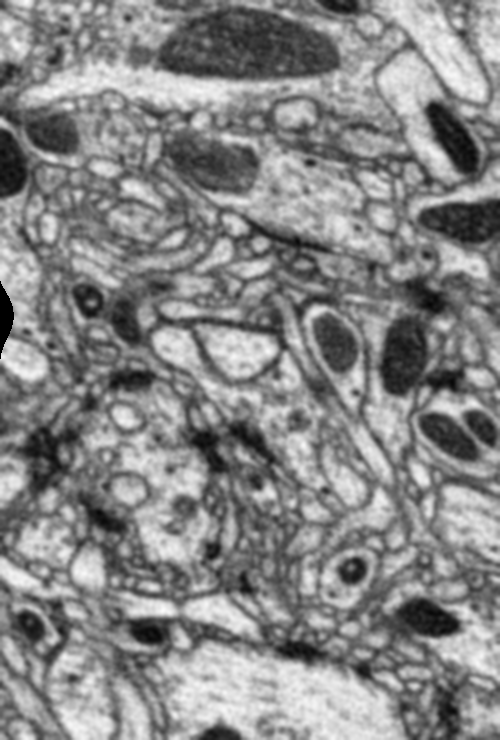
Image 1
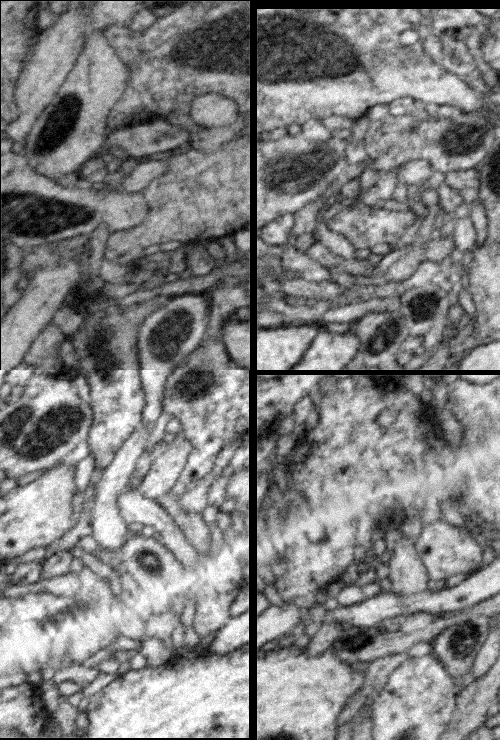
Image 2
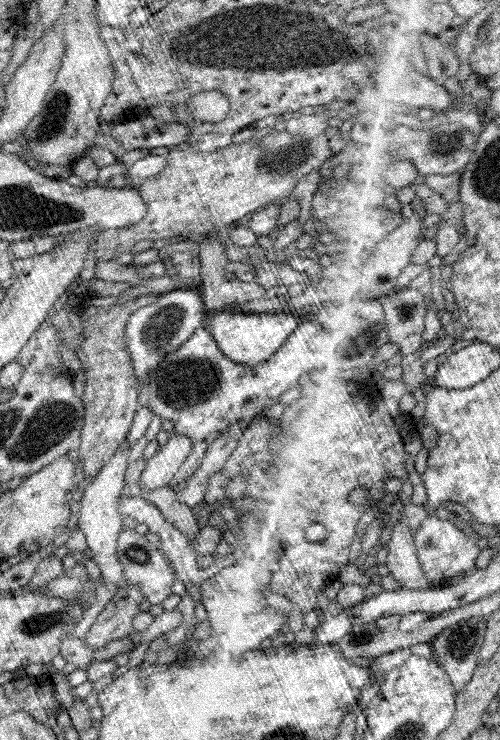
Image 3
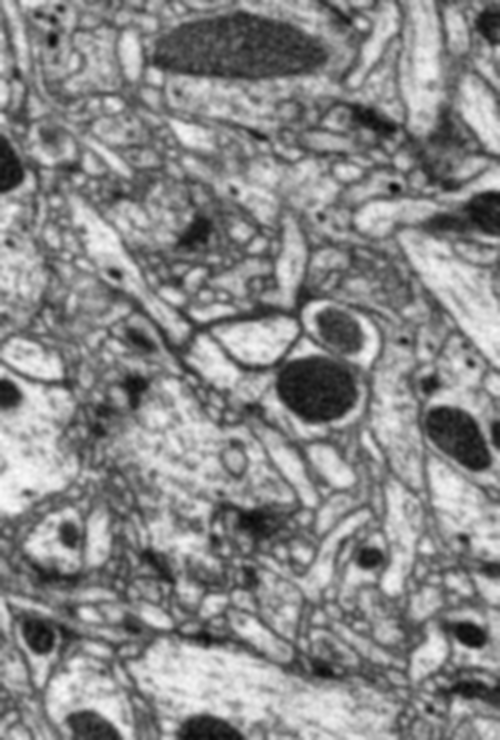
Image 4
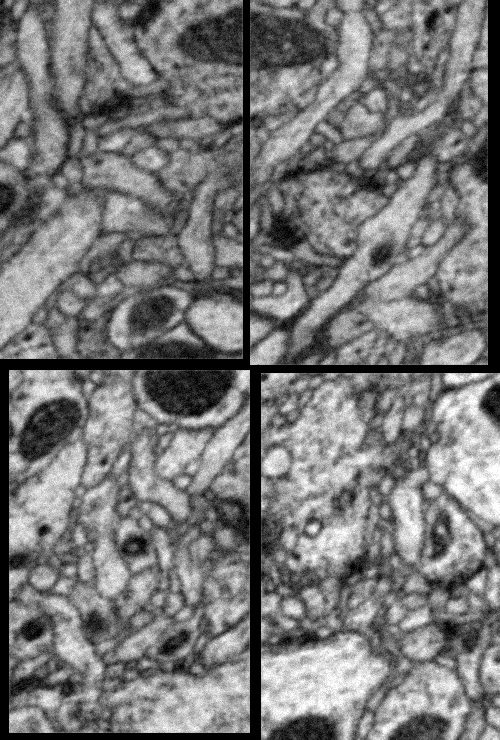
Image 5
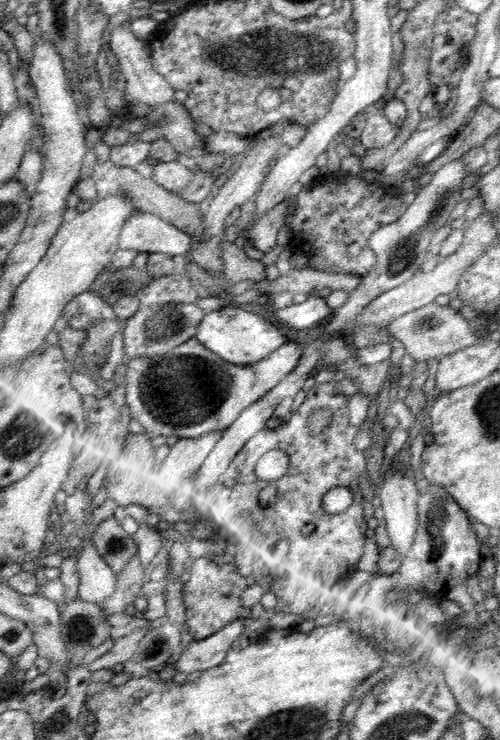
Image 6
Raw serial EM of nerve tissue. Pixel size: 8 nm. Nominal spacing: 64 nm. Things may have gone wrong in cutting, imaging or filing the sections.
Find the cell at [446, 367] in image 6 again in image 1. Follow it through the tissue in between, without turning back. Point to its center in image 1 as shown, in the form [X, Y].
[23, 362]

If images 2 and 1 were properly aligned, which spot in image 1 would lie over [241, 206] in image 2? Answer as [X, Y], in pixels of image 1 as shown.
[266, 210]

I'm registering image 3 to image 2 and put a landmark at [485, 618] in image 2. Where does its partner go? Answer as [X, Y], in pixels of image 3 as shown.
[485, 616]

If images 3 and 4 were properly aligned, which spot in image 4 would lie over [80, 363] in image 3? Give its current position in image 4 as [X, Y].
[421, 370]

